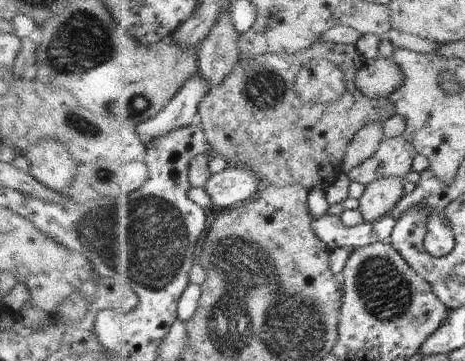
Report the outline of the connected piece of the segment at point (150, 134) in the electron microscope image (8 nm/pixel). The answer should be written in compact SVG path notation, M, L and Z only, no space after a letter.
M199 75L192 78L165 110L150 121L140 122L138 133L143 140L151 141L151 138L163 138L179 129L193 126L199 113L199 103L205 100L211 89Z

